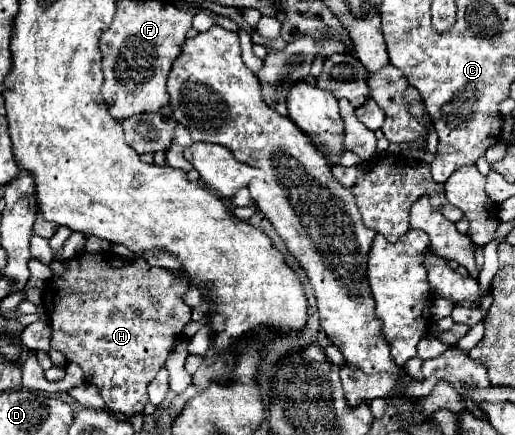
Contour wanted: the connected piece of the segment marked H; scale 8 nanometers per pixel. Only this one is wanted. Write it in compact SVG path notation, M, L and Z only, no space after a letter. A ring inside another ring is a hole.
M110 251L80 253L68 261L62 275L52 277L44 287L44 307L52 325L52 347L62 351L66 361L76 363L84 371L86 383L98 387L108 409L128 417L142 415L148 403L148 383L156 377L180 339L184 325L190 321L192 309L182 299L188 289L190 281L184 271L174 273L164 267L152 267L146 257L124 261Z

